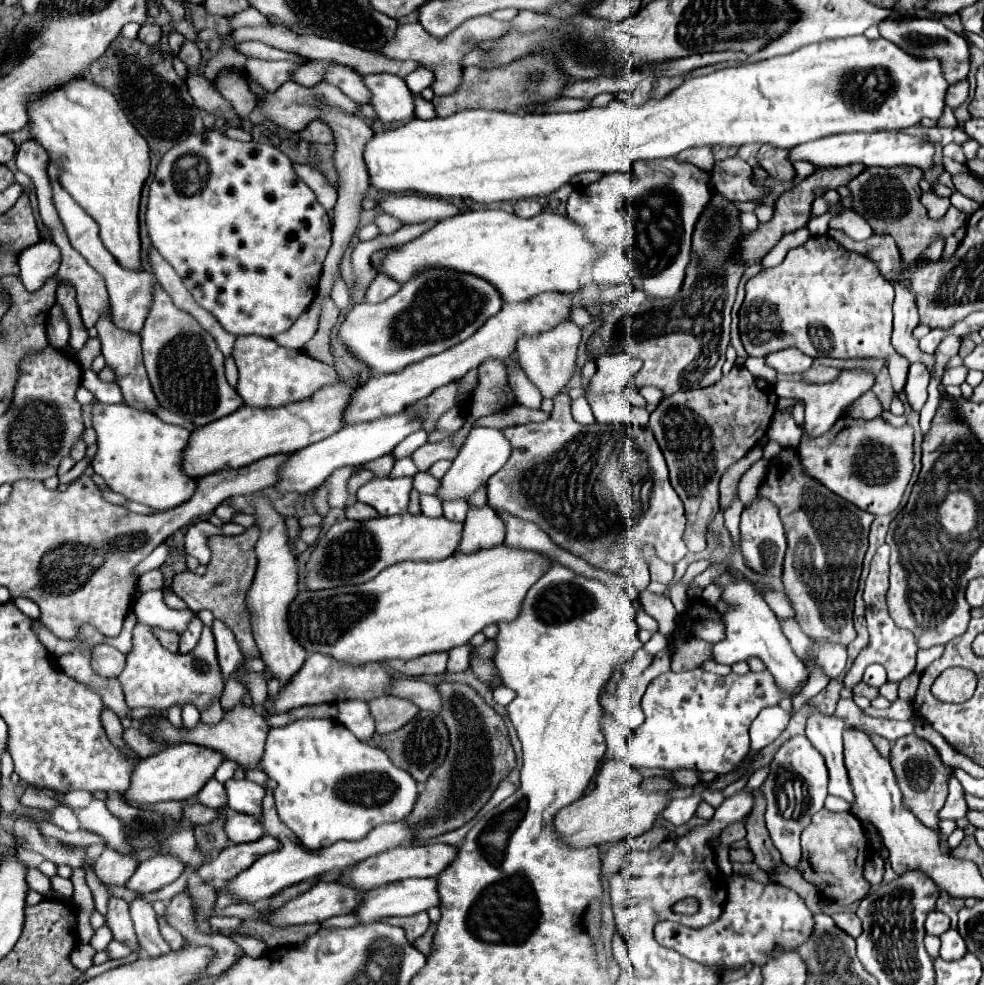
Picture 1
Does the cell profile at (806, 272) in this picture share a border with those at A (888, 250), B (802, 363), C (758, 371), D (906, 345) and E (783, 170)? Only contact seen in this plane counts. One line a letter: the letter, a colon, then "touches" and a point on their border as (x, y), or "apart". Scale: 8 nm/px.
A: touches (862, 255)
B: touches (796, 349)
C: touches (756, 356)
D: touches (891, 328)
E: apart

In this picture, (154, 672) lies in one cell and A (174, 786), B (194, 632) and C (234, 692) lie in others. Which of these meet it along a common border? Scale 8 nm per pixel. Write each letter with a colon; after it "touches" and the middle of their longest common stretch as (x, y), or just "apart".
A: apart
B: touches (196, 644)
C: touches (223, 689)

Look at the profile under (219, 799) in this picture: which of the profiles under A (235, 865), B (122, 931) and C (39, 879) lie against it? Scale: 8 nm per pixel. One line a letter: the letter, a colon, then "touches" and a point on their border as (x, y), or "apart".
A: apart
B: apart
C: apart

